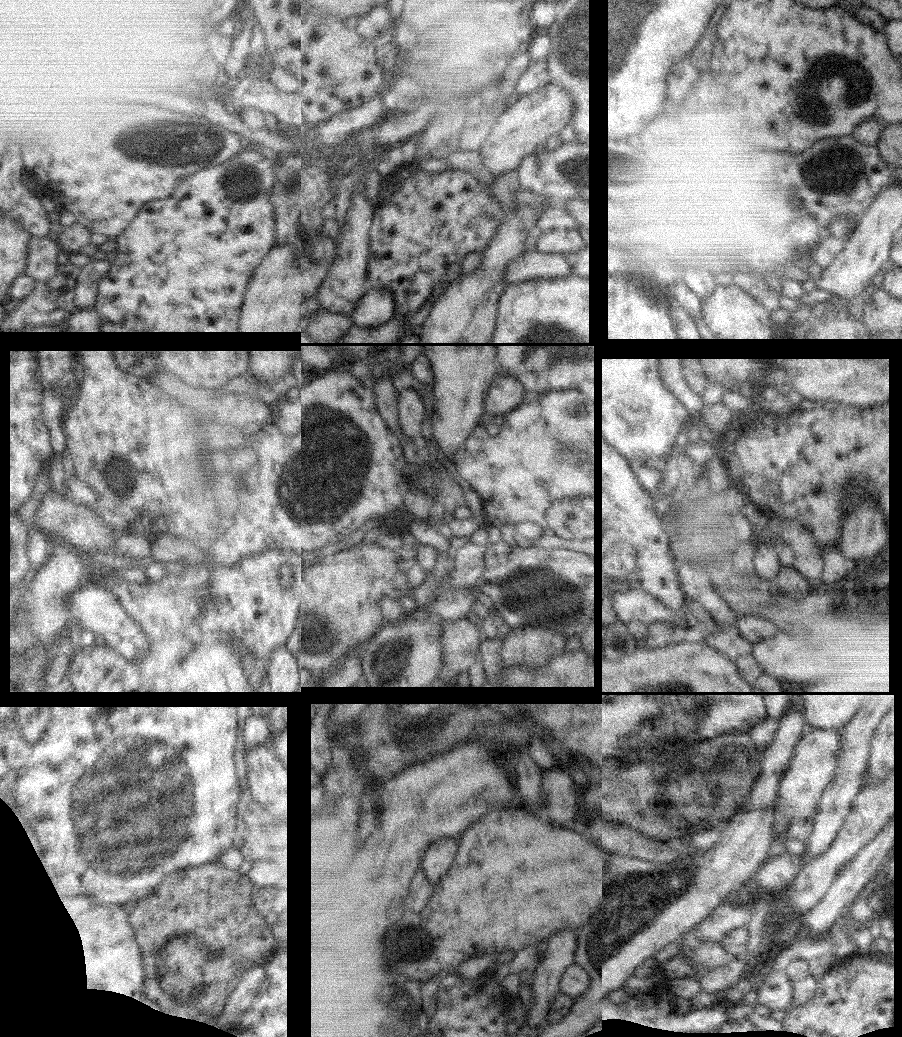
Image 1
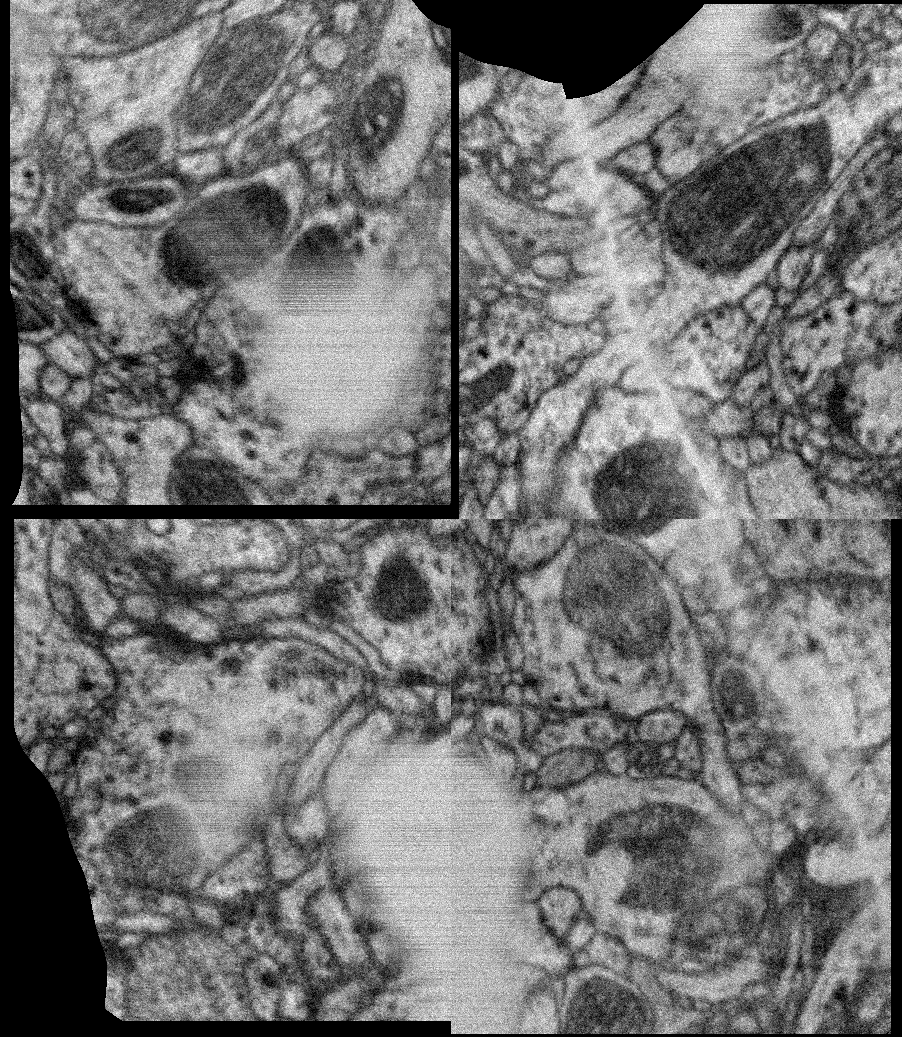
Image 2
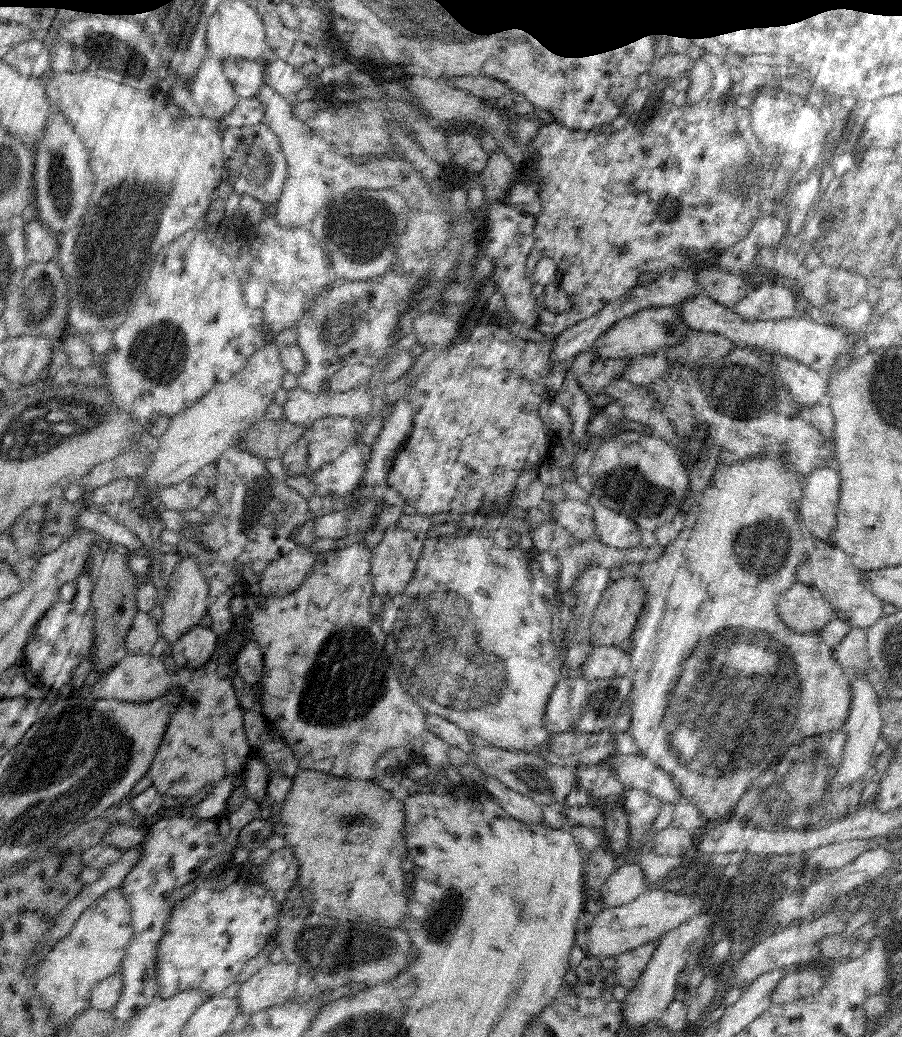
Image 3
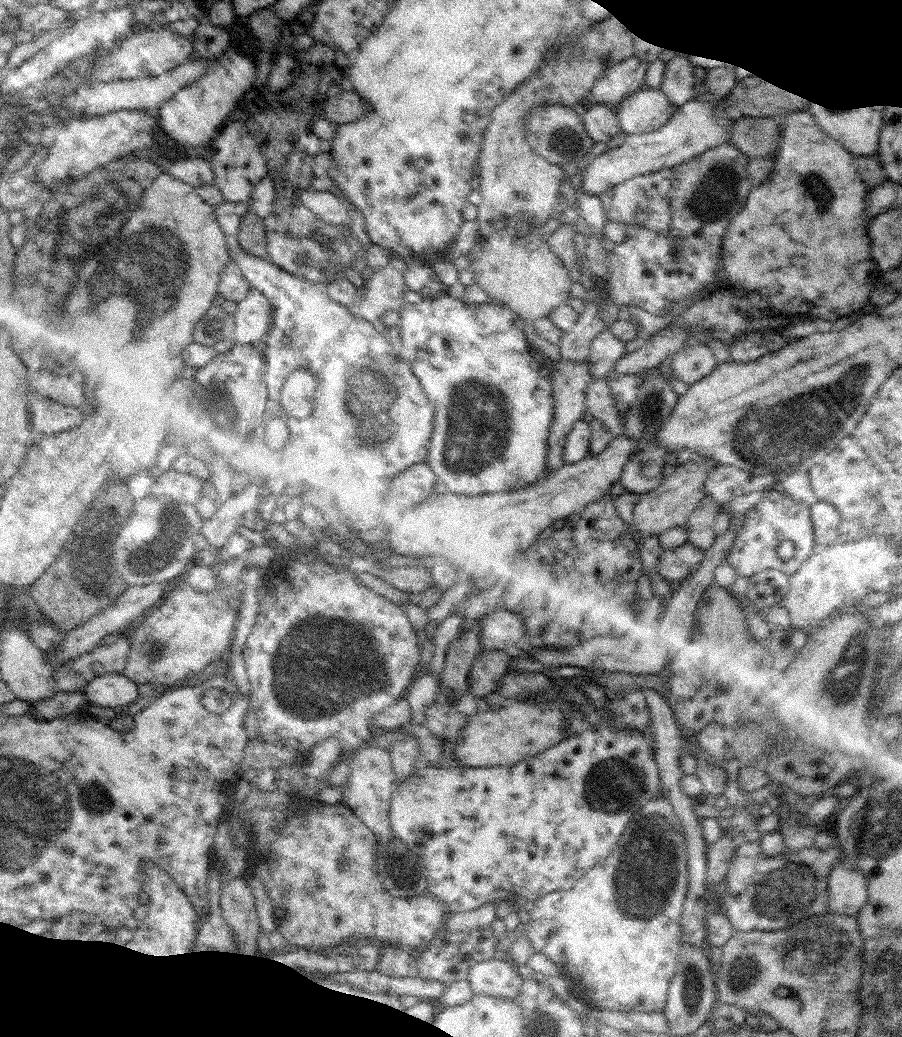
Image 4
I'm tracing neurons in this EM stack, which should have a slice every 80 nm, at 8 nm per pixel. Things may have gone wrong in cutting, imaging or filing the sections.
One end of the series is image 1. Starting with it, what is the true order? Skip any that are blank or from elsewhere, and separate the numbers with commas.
1, 4, 2, 3

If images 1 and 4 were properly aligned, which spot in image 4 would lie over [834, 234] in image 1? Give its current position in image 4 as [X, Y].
[634, 191]

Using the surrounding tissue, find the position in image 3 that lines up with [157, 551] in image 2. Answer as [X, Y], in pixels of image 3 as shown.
[441, 172]

